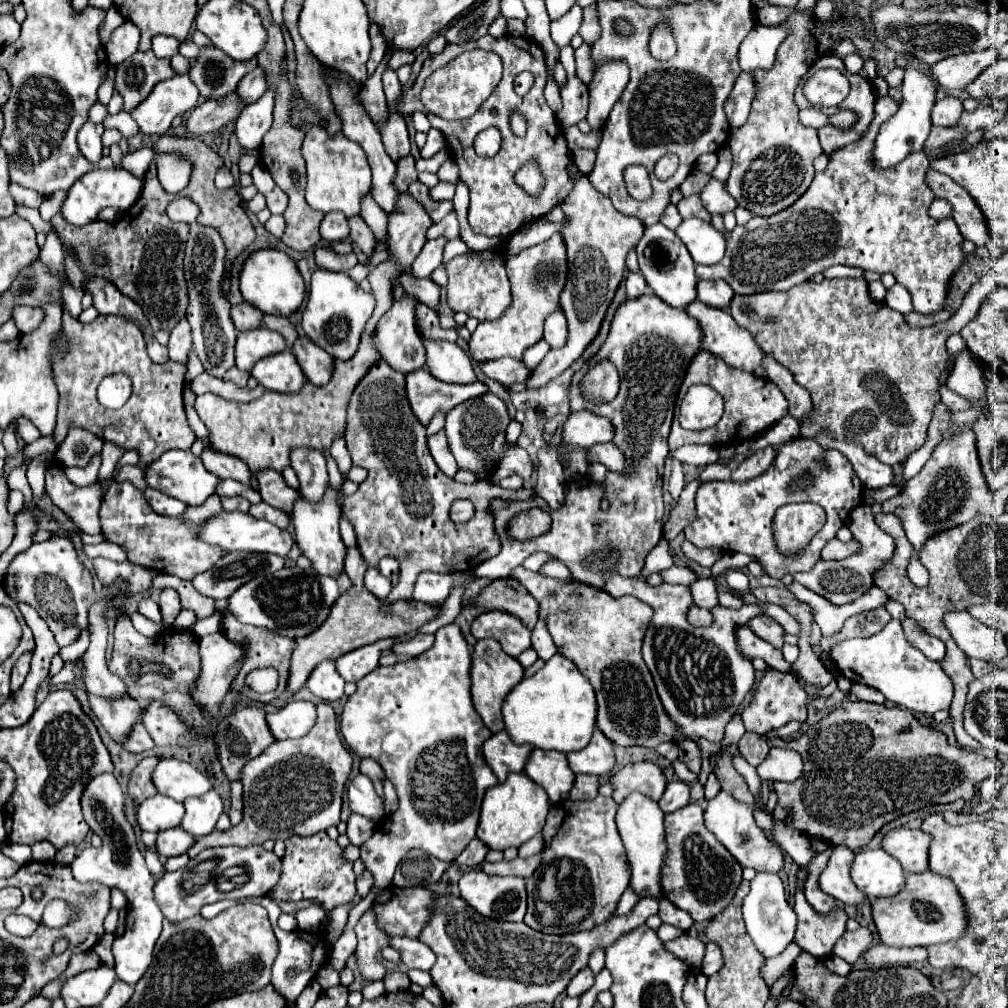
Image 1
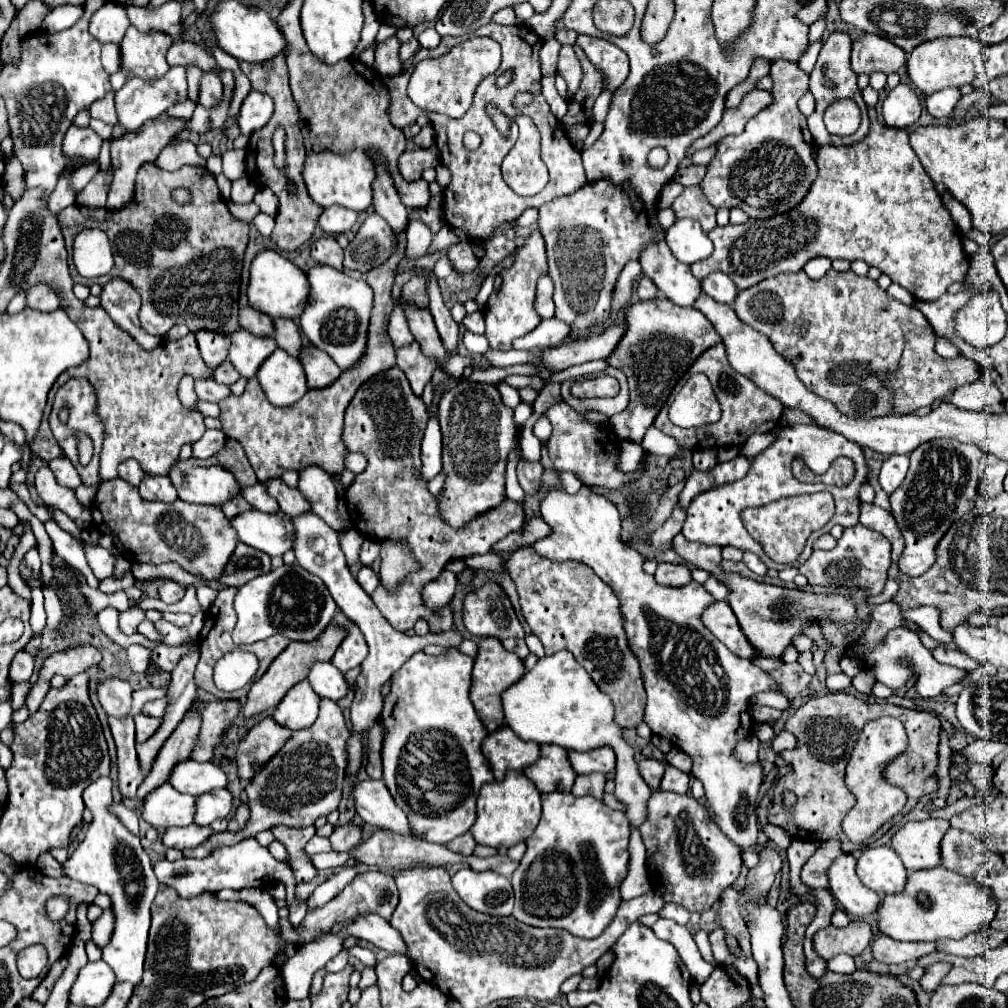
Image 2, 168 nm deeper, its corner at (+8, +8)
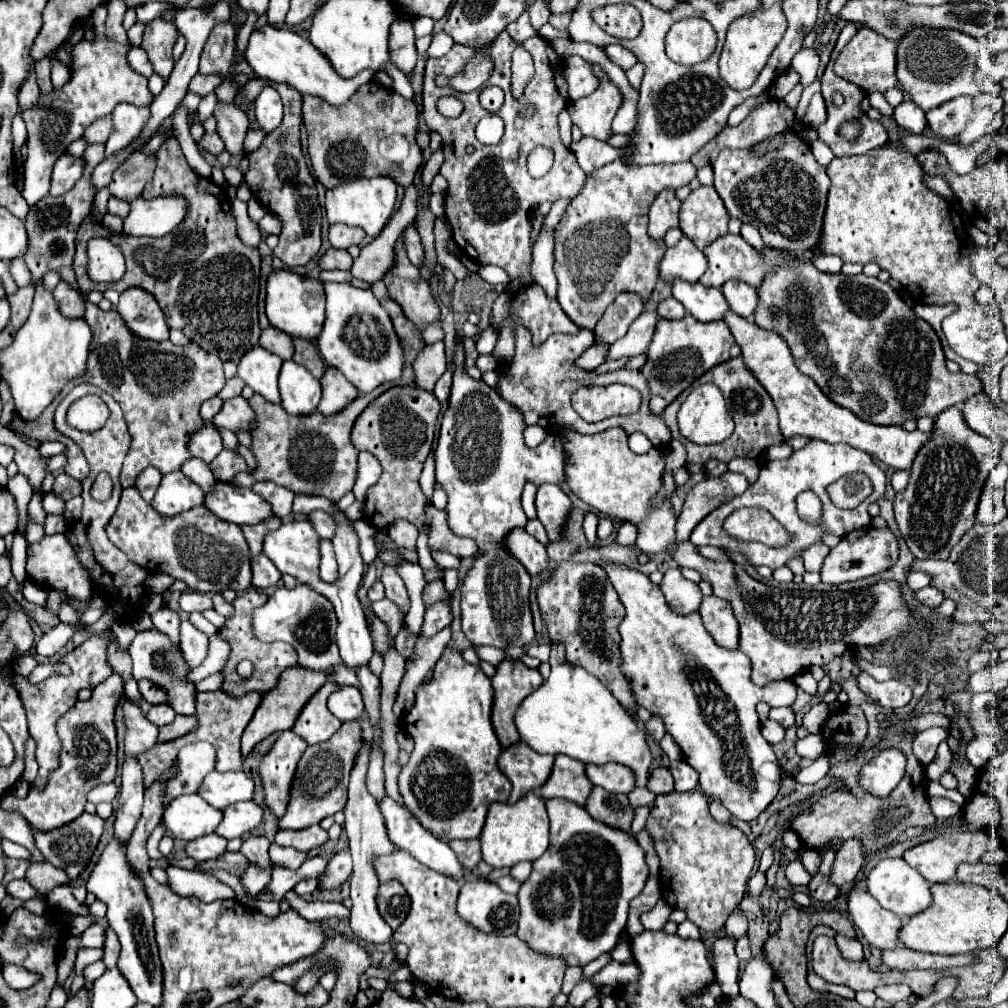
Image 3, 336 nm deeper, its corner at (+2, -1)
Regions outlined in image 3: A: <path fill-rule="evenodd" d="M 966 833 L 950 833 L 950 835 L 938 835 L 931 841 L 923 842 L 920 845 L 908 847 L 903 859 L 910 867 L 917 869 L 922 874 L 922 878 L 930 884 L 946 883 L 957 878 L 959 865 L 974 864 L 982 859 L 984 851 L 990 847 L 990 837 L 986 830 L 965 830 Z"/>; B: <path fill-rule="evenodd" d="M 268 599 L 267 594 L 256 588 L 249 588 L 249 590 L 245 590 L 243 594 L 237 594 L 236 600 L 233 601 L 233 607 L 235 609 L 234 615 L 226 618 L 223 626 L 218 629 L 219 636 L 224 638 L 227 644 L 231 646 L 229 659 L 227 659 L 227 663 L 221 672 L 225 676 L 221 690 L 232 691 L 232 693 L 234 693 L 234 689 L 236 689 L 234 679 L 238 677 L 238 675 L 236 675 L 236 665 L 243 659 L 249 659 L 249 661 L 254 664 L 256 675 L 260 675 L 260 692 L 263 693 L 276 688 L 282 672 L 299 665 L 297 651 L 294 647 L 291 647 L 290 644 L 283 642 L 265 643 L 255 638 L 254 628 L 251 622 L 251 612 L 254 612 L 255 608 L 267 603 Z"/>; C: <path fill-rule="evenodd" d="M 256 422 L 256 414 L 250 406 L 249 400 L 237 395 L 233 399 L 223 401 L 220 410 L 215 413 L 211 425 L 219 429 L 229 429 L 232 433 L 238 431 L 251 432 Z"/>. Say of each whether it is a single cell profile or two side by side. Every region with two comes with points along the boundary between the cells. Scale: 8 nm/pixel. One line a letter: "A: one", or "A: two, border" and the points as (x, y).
A: one
B: one
C: one

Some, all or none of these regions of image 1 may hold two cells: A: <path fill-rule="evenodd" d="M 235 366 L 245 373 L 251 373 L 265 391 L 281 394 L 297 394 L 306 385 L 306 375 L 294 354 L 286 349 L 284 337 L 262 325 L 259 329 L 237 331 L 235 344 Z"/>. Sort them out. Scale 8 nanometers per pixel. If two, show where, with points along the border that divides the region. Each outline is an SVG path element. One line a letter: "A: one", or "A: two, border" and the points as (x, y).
A: two, border (287, 349), (260, 359), (251, 368), (251, 372)

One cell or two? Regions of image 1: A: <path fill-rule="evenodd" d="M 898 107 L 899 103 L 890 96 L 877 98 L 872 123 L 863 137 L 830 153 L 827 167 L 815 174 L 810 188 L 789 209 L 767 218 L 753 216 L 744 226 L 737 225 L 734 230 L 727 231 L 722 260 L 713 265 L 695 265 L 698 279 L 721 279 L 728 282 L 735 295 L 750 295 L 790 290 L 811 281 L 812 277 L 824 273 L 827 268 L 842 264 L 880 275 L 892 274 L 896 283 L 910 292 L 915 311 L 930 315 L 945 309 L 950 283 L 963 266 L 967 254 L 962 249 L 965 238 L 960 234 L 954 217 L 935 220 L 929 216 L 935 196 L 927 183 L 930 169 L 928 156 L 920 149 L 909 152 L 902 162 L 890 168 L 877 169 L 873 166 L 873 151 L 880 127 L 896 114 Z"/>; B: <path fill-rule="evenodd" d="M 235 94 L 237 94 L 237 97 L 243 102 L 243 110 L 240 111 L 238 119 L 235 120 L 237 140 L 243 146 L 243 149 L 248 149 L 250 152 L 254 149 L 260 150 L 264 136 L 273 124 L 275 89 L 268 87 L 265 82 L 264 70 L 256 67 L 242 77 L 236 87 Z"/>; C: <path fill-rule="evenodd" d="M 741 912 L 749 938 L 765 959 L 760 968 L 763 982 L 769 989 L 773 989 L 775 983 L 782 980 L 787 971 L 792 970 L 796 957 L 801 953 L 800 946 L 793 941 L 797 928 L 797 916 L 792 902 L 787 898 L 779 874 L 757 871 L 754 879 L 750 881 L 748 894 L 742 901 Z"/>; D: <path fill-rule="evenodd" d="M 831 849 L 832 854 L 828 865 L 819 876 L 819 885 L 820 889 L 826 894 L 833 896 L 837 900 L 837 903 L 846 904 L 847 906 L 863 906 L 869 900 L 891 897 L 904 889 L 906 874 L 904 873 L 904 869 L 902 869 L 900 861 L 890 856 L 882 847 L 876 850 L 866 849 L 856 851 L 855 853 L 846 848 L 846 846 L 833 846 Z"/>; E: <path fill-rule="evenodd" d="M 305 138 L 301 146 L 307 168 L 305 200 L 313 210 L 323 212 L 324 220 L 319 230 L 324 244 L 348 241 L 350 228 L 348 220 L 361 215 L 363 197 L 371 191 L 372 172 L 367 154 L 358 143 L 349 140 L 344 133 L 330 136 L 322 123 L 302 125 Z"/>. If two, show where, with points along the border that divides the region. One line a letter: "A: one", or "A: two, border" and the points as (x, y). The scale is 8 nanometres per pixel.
A: one
B: two, border (268, 87), (255, 101), (243, 107)
C: two, border (792, 940), (778, 955), (765, 959)
D: two, border (855, 853), (849, 872), (850, 877), (853, 883), (870, 899)
E: two, border (325, 214), (328, 211), (337, 210), (341, 211), (348, 219)

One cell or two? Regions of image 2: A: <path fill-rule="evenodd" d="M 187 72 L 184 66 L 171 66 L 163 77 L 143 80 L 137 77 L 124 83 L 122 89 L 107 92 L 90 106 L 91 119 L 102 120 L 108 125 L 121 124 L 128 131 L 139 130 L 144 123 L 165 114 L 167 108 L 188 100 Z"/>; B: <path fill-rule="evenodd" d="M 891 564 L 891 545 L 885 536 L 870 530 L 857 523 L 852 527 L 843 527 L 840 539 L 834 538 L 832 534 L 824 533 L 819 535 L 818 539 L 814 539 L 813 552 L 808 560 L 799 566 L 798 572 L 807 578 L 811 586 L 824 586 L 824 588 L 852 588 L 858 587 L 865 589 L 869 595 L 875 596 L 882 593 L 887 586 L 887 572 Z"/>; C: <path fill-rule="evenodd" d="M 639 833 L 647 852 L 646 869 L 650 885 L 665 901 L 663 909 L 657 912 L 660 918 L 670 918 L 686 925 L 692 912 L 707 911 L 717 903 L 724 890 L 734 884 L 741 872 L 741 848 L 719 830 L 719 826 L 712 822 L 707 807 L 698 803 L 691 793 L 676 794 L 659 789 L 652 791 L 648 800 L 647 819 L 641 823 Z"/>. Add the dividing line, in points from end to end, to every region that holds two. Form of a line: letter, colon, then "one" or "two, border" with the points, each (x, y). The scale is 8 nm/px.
A: two, border (115, 91), (114, 106), (119, 123)
B: two, border (837, 539), (833, 548), (827, 550), (813, 549)
C: two, border (665, 903), (670, 901), (682, 905), (690, 913)

